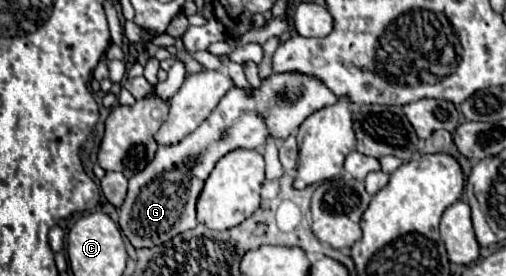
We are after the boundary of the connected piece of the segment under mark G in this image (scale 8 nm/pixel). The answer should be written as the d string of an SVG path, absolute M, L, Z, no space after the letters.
M274 73L268 79L262 81L260 87L252 89L240 89L232 87L218 103L218 107L210 113L210 117L190 135L180 139L176 145L162 145L156 151L156 157L152 163L140 171L138 175L130 177L130 189L124 205L120 207L120 229L128 237L128 241L138 247L154 247L158 243L170 241L174 235L194 229L198 225L196 221L196 201L202 193L204 181L212 173L216 161L224 157L232 149L258 149L264 147L268 137L274 137L276 141L284 141L288 135L292 135L300 123L310 117L312 113L320 111L322 107L338 103L338 97L316 77L302 75L302 73Z

